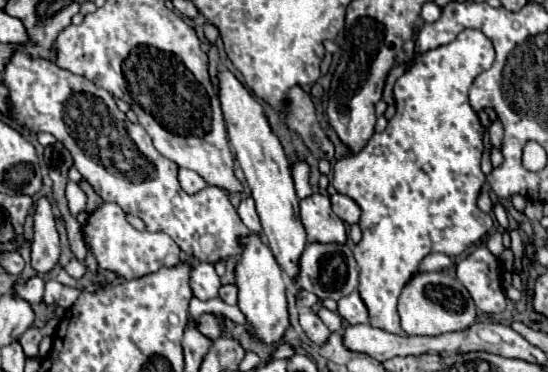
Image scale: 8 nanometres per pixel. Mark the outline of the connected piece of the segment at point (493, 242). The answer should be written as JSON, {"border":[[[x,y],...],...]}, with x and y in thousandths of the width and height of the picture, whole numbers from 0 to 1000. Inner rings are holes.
{"border":[[[909,621],[891,632],[887,659],[891,659],[891,669],[894,669],[894,675],[898,675],[905,691],[912,691],[912,685],[916,685],[916,675],[920,675],[920,664],[916,664],[916,632],[912,632]]]}

